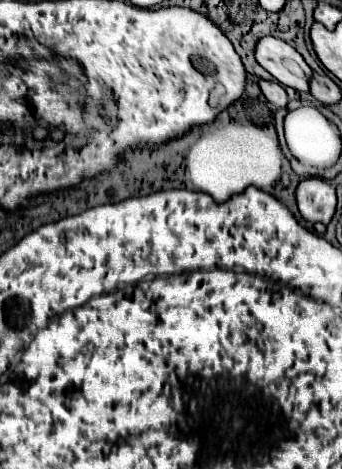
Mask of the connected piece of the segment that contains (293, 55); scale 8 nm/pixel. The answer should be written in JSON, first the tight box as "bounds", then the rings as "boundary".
{"bounds":[255,37,313,93],"boundary":[[[263,37],[257,43],[255,59],[281,85],[293,87],[303,93],[309,91],[309,81],[313,77],[313,69],[305,63],[301,53],[297,49],[293,49],[289,43],[281,41],[277,37]]]}

